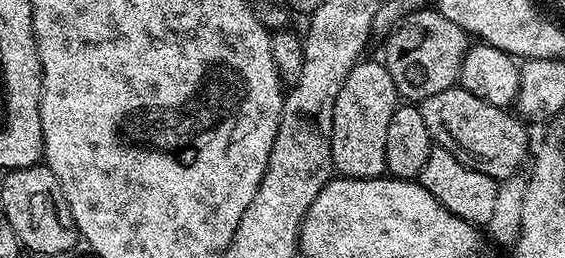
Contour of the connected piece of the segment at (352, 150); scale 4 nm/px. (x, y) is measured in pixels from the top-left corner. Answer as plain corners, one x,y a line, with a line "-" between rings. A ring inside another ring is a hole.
362,61
351,66
333,107
331,164
336,174
369,179
387,173
385,134
389,132
389,119
393,119
397,107
397,94
393,79
382,63

